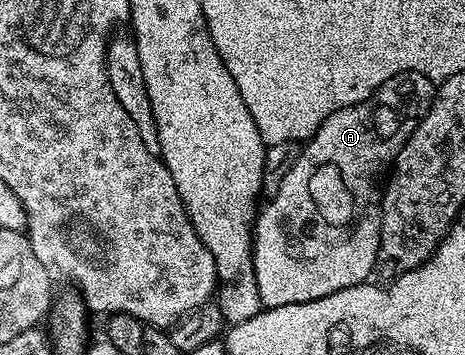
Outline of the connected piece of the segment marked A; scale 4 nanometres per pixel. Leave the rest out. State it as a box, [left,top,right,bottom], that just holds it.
[254,73,435,308]

